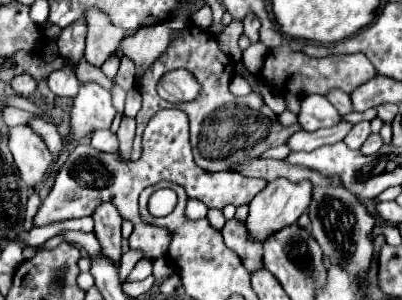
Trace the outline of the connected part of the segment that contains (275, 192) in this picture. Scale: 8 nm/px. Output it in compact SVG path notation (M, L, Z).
M279 178L275 182L269 182L265 190L261 190L249 206L249 216L247 216L247 234L251 240L255 242L263 242L267 238L271 238L271 234L283 230L285 226L291 226L297 222L297 218L307 210L311 202L311 184L309 182L299 182L293 184L285 178Z

